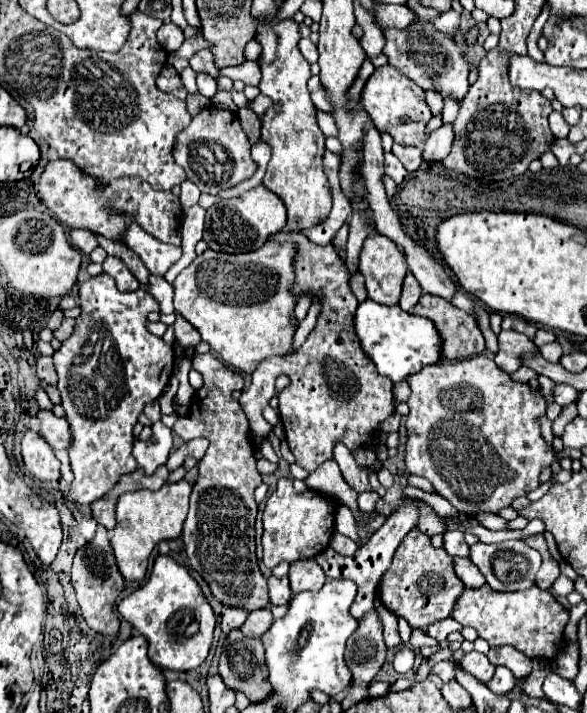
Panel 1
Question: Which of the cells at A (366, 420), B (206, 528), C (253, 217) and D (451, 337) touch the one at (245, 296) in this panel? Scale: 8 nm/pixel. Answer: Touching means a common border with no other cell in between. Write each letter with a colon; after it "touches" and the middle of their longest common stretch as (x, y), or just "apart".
A: touches (291, 265)
B: touches (226, 363)
C: touches (238, 252)
D: apart

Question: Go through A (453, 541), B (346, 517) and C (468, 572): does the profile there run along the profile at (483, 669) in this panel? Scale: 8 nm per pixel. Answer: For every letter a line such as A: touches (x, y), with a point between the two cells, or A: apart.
A: apart
B: apart
C: apart

